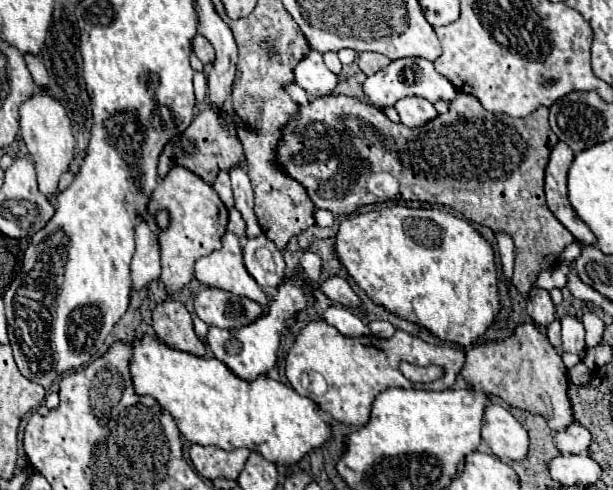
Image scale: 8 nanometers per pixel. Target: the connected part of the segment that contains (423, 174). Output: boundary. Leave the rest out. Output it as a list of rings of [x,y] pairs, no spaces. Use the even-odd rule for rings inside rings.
[[[459,92],[455,96],[455,100],[449,104],[449,112],[447,114],[439,114],[437,118],[433,118],[431,122],[423,124],[423,126],[417,126],[417,128],[409,128],[409,126],[403,126],[401,122],[391,122],[379,108],[371,106],[369,102],[365,100],[359,100],[359,98],[353,98],[353,96],[323,96],[323,98],[315,98],[311,100],[307,106],[299,106],[299,118],[291,120],[285,128],[283,128],[283,140],[277,148],[277,162],[285,168],[285,172],[289,176],[293,176],[295,180],[299,180],[307,192],[309,192],[309,198],[313,200],[313,204],[317,208],[325,208],[333,214],[353,214],[357,208],[365,206],[365,204],[373,204],[375,202],[375,196],[367,192],[365,188],[365,180],[371,172],[375,170],[387,170],[391,172],[399,184],[401,184],[401,200],[417,200],[417,202],[429,202],[429,204],[443,204],[451,210],[457,210],[461,212],[465,218],[469,218],[471,222],[477,222],[481,226],[487,226],[491,228],[495,234],[499,232],[505,232],[511,236],[511,240],[515,242],[515,272],[513,272],[513,280],[511,284],[521,292],[521,294],[529,294],[531,288],[533,288],[533,282],[535,278],[539,276],[539,272],[547,270],[551,264],[555,264],[561,256],[561,252],[573,244],[573,234],[553,216],[553,212],[549,210],[547,202],[545,202],[545,192],[543,192],[543,176],[545,176],[545,168],[547,168],[547,162],[549,162],[549,154],[553,150],[553,146],[559,142],[559,138],[553,134],[553,130],[549,128],[549,122],[547,122],[547,108],[545,106],[539,106],[539,110],[533,110],[527,118],[511,118],[507,114],[491,114],[489,110],[485,110],[481,106],[481,102],[471,96],[471,94],[465,94],[465,92]]]

